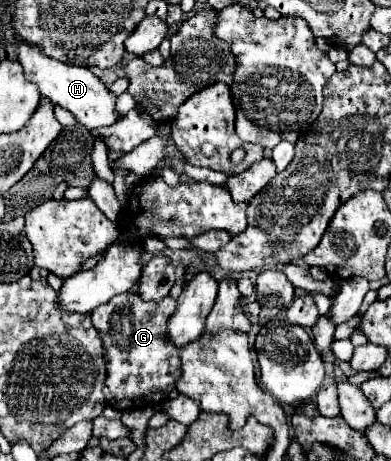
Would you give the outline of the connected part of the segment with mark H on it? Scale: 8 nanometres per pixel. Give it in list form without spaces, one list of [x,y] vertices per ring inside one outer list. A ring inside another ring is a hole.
[[[16,36],[16,46],[18,46],[18,62],[24,66],[26,80],[34,82],[44,98],[70,110],[74,114],[74,118],[90,130],[110,126],[110,124],[114,124],[114,120],[118,120],[118,114],[114,112],[116,96],[88,68],[72,66],[72,64],[64,64],[60,60],[48,58],[38,46],[32,46],[30,42],[22,40],[20,36]]]

